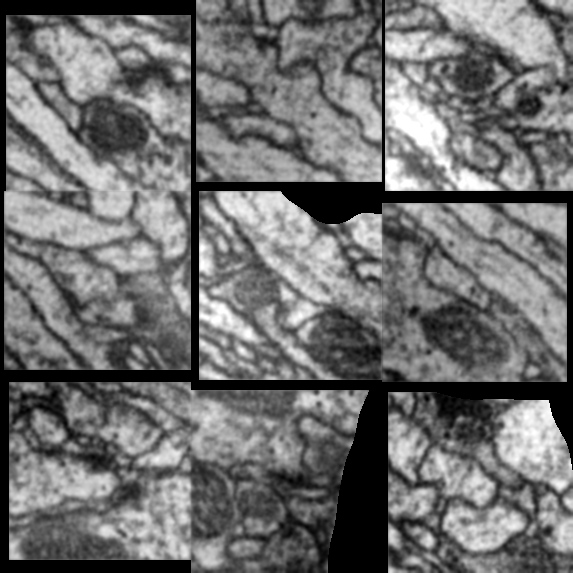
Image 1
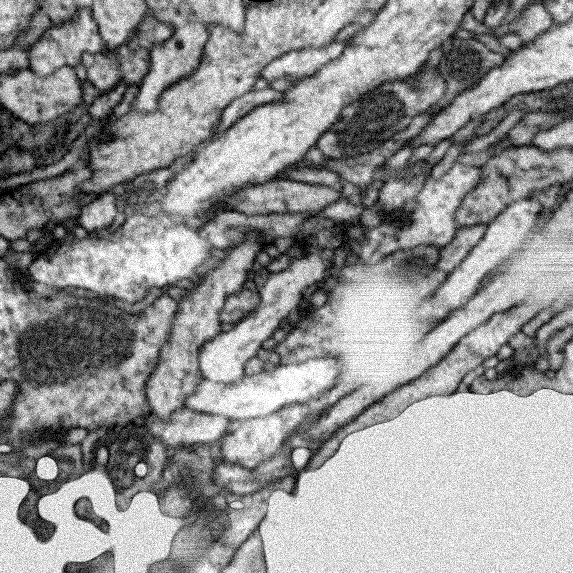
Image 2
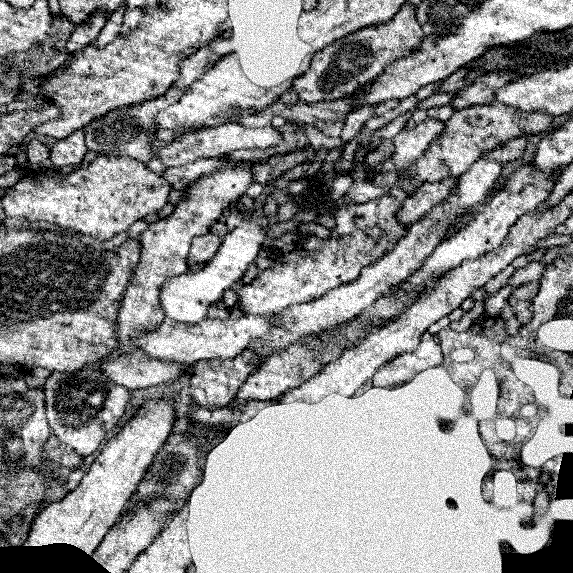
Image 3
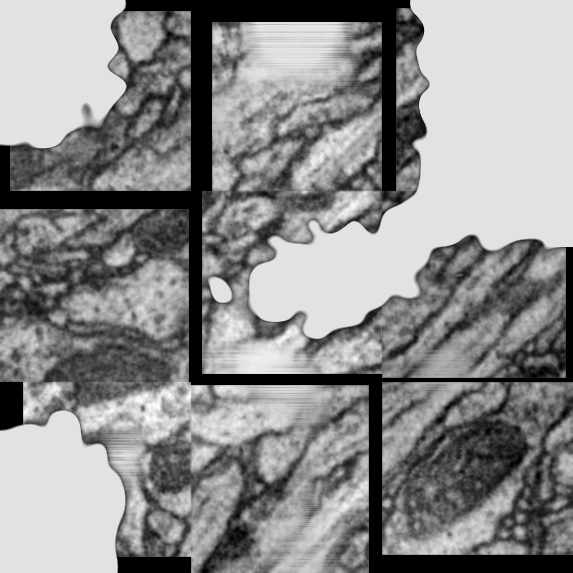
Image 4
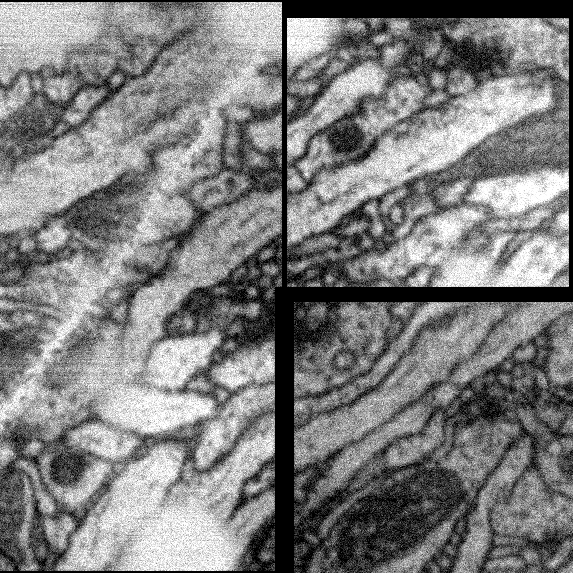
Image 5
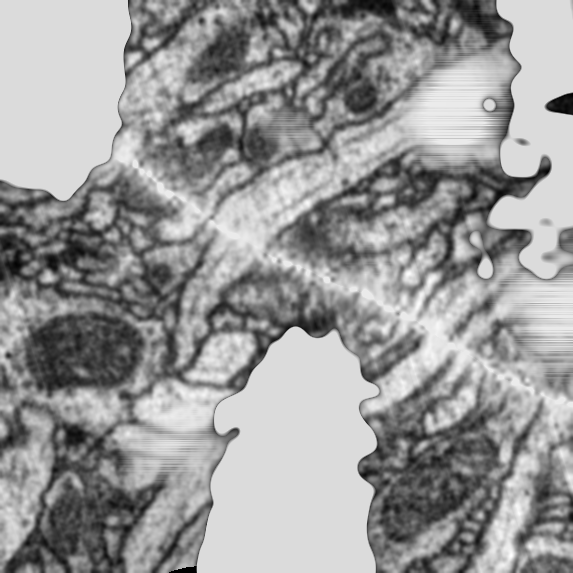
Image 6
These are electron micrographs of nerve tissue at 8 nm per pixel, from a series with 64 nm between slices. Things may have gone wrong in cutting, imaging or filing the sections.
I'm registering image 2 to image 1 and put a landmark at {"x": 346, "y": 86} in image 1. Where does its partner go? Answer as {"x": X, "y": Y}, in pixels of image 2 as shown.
{"x": 178, "y": 59}

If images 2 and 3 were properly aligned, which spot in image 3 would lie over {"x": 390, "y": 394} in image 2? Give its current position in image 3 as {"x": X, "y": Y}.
{"x": 355, "y": 341}

